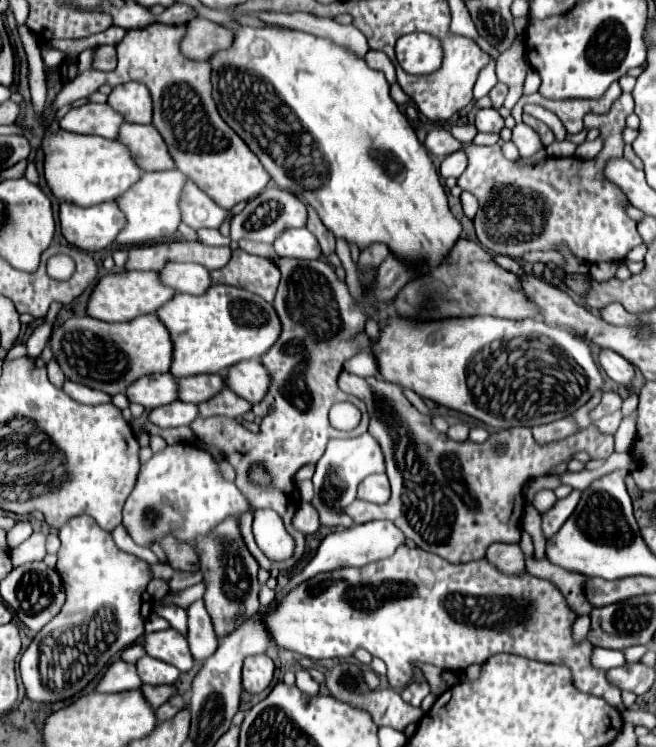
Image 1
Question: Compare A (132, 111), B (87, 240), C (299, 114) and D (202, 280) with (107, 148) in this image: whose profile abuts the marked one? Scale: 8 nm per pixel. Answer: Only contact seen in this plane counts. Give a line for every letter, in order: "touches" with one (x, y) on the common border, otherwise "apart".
A: apart
B: touches (86, 206)
C: apart
D: apart

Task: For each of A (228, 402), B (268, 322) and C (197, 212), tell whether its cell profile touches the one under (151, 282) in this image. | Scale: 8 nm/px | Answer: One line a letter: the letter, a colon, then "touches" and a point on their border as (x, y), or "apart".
A: apart
B: touches (166, 303)
C: apart

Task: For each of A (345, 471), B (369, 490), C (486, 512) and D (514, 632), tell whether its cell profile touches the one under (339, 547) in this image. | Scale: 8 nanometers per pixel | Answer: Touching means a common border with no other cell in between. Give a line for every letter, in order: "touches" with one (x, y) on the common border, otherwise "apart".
A: touches (341, 528)
B: apart
C: touches (383, 519)
D: touches (343, 567)

